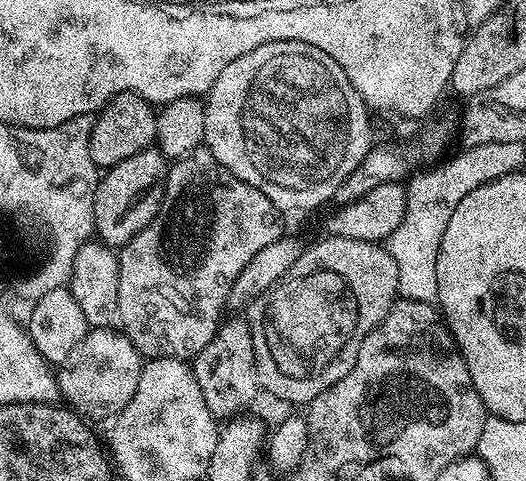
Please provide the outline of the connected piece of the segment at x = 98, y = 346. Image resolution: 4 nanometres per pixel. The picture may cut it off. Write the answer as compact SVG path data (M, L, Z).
M96 327L89 330L82 343L74 347L65 365L59 368L57 385L61 398L66 399L79 416L110 419L133 398L142 369L140 353L123 332L110 327Z

